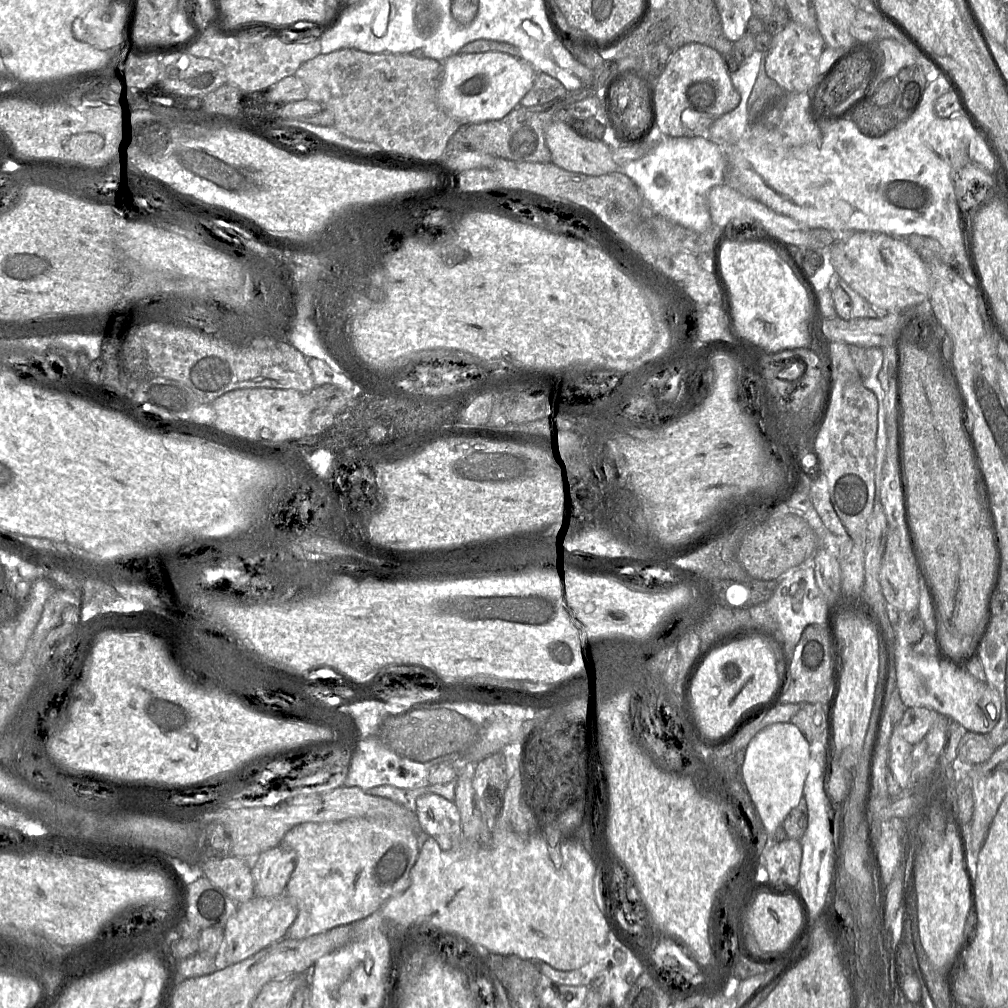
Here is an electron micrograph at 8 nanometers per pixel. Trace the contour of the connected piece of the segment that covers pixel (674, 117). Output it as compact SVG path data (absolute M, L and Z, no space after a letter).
M688 43L676 49L655 84L656 132L669 137L707 137L711 123L735 109L740 94L734 88L725 58L714 49Z

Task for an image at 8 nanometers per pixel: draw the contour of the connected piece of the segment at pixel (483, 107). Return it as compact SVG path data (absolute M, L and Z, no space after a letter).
M502 52L455 54L442 62L442 75L438 84L438 104L461 125L499 120L520 105L522 98L532 89L536 71L512 55Z

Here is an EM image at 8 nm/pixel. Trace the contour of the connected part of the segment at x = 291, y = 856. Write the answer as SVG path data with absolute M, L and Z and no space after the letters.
M276 846L254 858L251 869L256 896L273 898L285 893L296 864L296 853Z

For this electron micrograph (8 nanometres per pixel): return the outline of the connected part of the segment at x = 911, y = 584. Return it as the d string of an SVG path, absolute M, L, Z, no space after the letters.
M888 522L887 527L888 527L887 543L879 570L879 581L882 587L883 594L888 604L892 606L894 609L896 609L898 612L916 611L918 610L919 598L920 598L919 578L917 575L916 567L914 564L910 548L908 546L908 542L907 540L901 540L899 534L895 534L894 531L891 531Z

